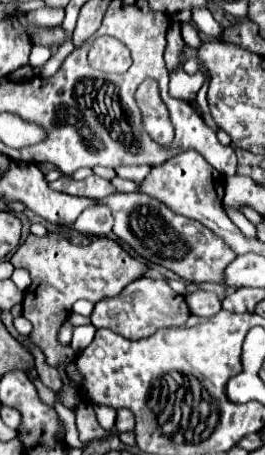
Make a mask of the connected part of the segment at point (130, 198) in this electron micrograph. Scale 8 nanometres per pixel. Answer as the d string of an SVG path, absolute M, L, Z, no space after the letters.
M115 193L99 203L111 207L115 217L113 233L119 239L129 243L143 259L171 269L189 283L219 283L223 279L223 269L235 259L233 249L199 221L173 213L165 203L145 193Z

